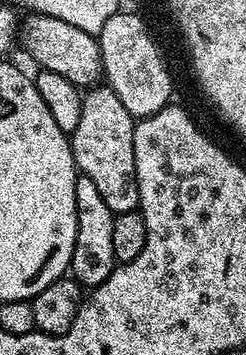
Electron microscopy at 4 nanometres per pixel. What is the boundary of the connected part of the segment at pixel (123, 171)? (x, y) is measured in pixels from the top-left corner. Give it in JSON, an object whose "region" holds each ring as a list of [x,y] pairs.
{"region":[[[108,85],[92,86],[83,96],[81,120],[70,134],[75,166],[82,176],[93,181],[112,213],[133,213],[139,208],[139,192],[133,159],[133,131],[136,118],[125,111]]]}

